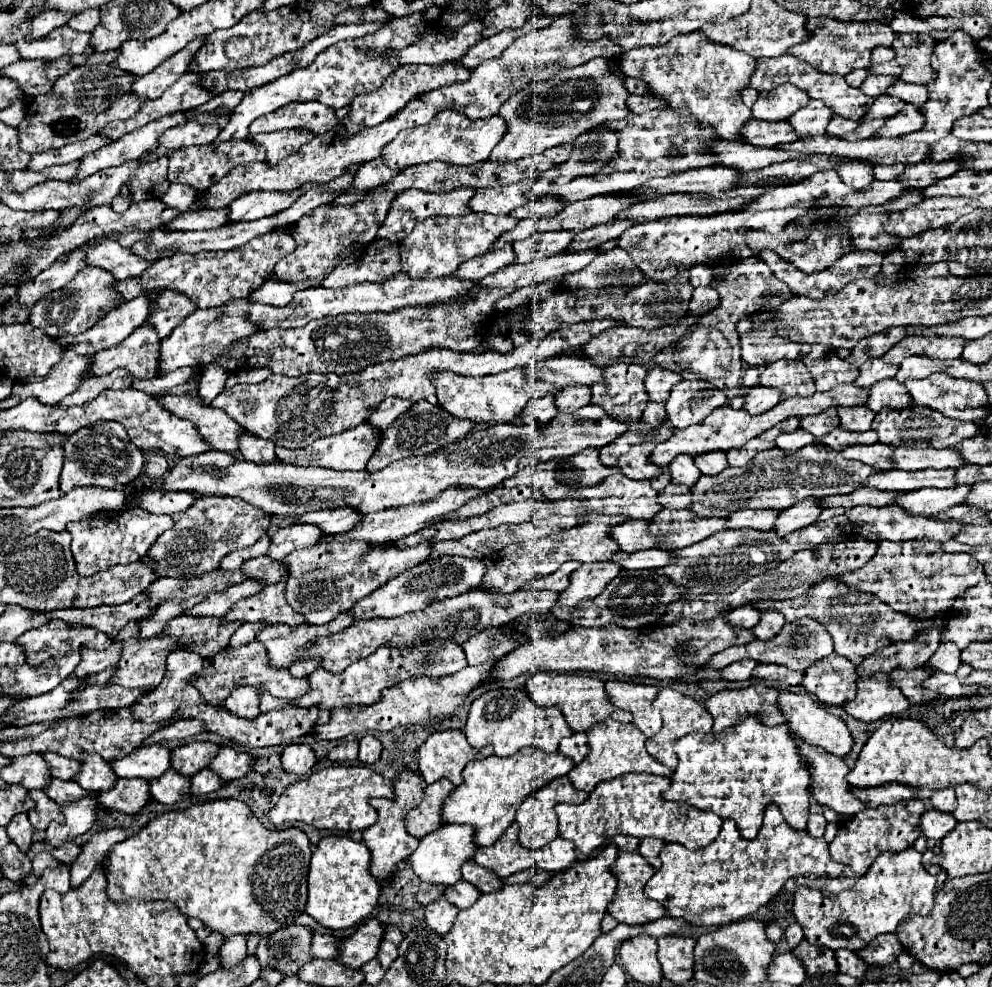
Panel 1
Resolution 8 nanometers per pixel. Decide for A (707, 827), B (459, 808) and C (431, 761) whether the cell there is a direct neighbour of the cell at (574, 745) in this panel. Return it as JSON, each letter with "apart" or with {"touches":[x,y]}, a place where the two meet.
{"A":"apart","B":{"touches":[567,757]},"C":"apart"}

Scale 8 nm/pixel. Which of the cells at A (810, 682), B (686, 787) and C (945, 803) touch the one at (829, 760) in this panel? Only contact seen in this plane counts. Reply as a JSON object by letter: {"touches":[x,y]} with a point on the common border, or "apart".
{"A":"apart","B":{"touches":[805,762]},"C":"apart"}

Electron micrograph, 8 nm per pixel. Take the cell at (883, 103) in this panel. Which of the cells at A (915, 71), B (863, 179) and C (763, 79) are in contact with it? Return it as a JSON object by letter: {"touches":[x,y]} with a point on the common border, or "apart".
{"A":"apart","B":"apart","C":{"touches":[868,110]}}

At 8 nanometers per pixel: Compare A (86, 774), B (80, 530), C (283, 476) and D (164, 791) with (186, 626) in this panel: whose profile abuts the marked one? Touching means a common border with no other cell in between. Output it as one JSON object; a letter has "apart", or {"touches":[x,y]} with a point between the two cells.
{"A":"apart","B":"apart","C":"apart","D":"apart"}

